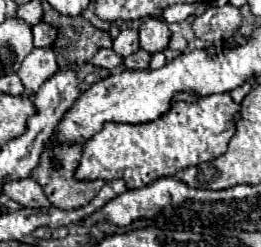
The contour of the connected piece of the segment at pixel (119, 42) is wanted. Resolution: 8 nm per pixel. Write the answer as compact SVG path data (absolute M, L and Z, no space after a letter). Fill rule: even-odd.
M122 29L120 35L114 39L112 49L114 49L118 55L122 55L122 57L136 53L136 51L140 49L138 31L134 31L134 29Z

